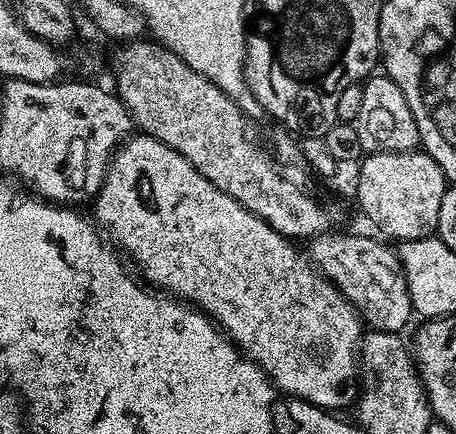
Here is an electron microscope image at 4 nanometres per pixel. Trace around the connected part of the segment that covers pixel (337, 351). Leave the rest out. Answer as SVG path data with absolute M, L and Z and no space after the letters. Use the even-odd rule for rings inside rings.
M144 135L130 136L118 148L113 155L112 161L109 162L109 170L105 172L105 181L101 184L101 190L95 194L93 203L94 214L92 213L92 216L95 218L96 224L103 227L103 229L105 225L106 230L104 229L104 232L110 238L112 238L111 236L114 237L112 240L115 242L116 248L121 251L126 249L133 256L134 262L132 261L132 264L134 266L136 266L135 264L142 265L142 274L140 273L140 276L150 286L156 287L158 290L164 291L166 294L200 309L206 317L216 322L227 334L229 340L241 350L244 356L248 357L250 361L254 361L268 375L269 380L277 386L282 394L310 401L311 404L317 405L326 411L341 411L337 409L345 409L350 404L349 409L358 400L359 389L352 385L352 381L353 376L357 373L359 350L362 348L361 329L363 330L363 318L361 314L333 286L332 281L326 280L324 276L317 272L312 261L309 260L302 250L300 253L293 246L296 244L290 238L283 236L279 231L275 231L259 215L244 209L238 201L231 199L231 195L219 191L219 187L215 187L203 175L199 175L199 171L195 171L195 167L191 167L191 163L187 163L187 159L183 155L179 155L179 151L167 147L154 137Z

